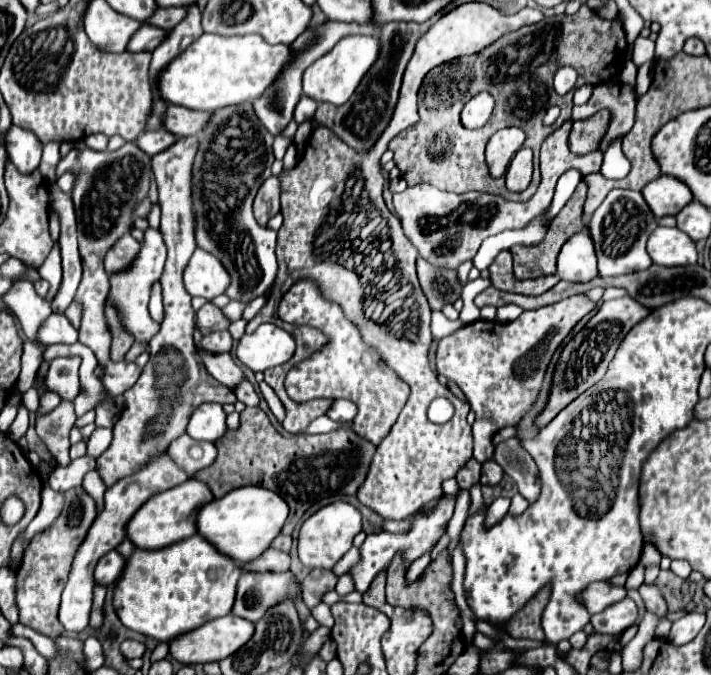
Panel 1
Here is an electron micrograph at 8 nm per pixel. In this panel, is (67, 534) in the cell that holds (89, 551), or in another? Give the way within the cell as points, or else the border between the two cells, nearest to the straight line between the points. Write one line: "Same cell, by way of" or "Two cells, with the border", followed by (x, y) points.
Two cells, with the border (61, 598), (72, 569), (76, 550), (79, 550), (84, 538), (87, 537), (90, 526), (98, 516)

